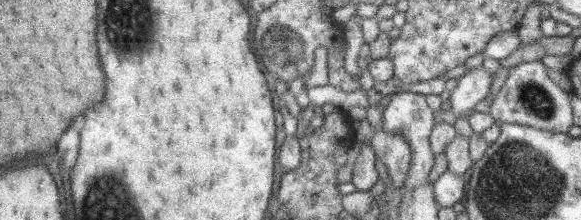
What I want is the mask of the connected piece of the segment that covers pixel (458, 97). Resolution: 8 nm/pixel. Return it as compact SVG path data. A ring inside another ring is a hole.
M483 67L474 68L460 76L448 97L451 113L461 117L469 109L473 110L473 107L488 95L491 79L492 76Z

